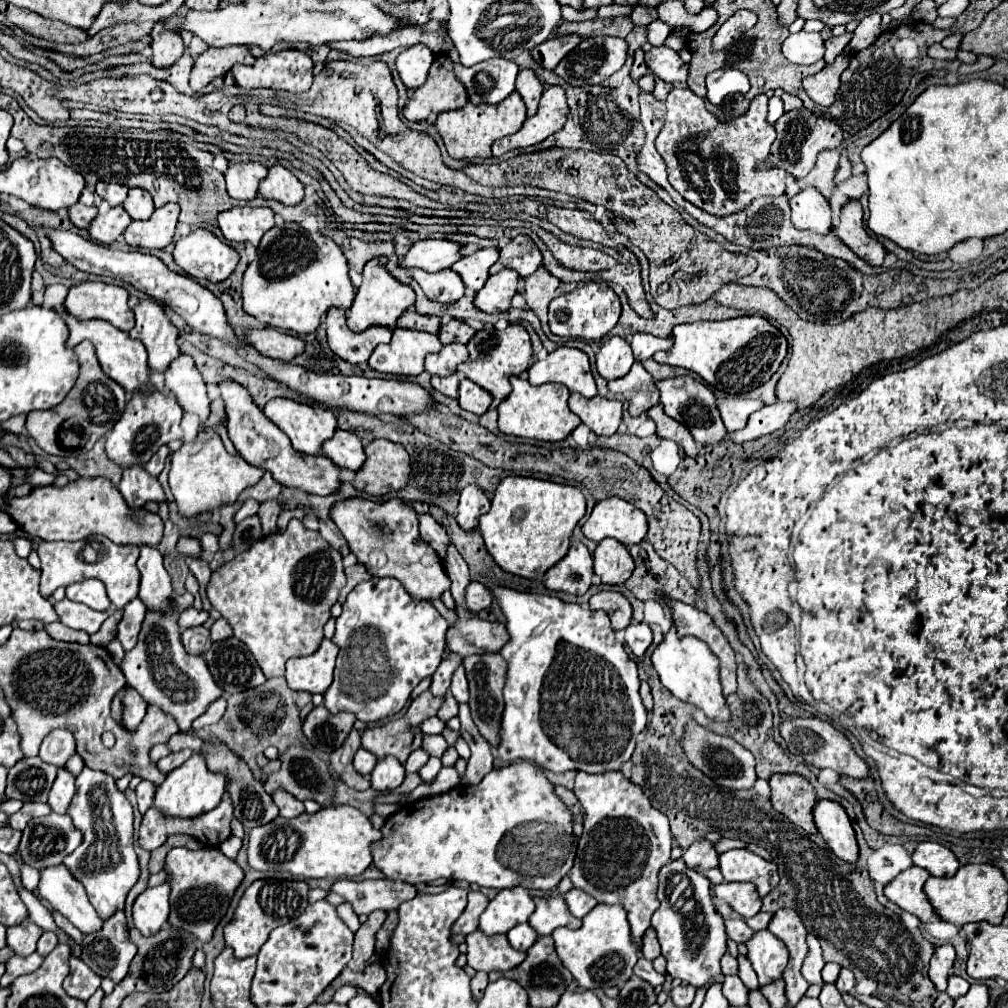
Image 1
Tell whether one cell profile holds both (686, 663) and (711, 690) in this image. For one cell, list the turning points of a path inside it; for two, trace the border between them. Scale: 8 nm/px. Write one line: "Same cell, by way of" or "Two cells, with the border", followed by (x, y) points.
Same cell, by way of (696, 678)

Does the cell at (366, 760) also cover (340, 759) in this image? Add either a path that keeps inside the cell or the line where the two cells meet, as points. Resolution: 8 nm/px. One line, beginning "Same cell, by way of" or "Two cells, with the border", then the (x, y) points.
Two cells, with the border (361, 747), (359, 748), (359, 750), (357, 750), (357, 753), (353, 758), (353, 768), (355, 768), (355, 770), (359, 774), (370, 777)

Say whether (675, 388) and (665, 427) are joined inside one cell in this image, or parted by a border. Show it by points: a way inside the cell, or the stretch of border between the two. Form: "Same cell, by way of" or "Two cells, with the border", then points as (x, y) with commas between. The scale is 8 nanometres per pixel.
Two cells, with the border (660, 403), (663, 405), (665, 414), (669, 418), (673, 418), (673, 420), (680, 422), (685, 428), (689, 429), (696, 445), (699, 446)

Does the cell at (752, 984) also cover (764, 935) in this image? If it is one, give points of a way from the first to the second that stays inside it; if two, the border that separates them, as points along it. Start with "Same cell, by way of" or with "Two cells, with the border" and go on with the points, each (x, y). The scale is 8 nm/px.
Two cells, with the border (747, 955), (749, 962), (751, 962), (752, 964), (753, 970), (755, 970), (755, 972), (757, 973), (760, 987)

